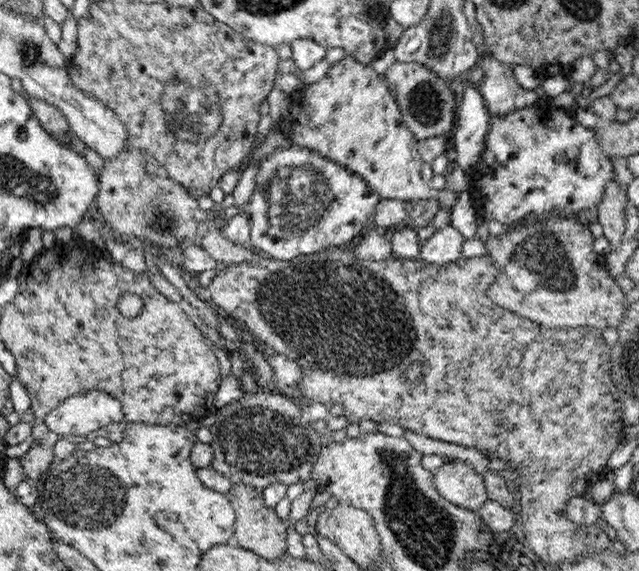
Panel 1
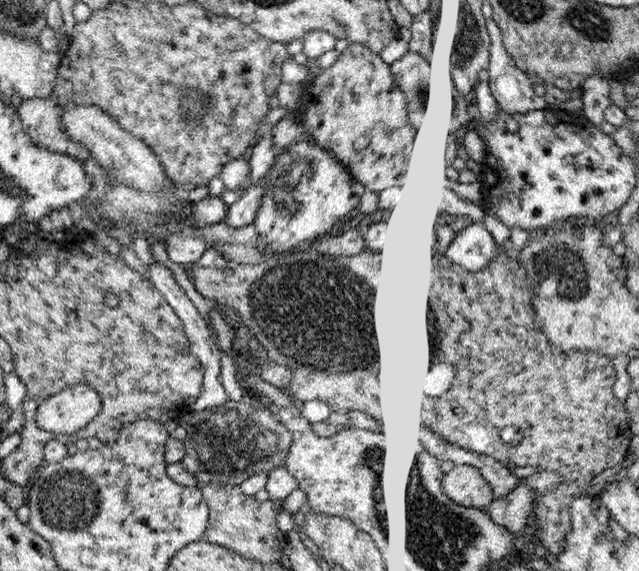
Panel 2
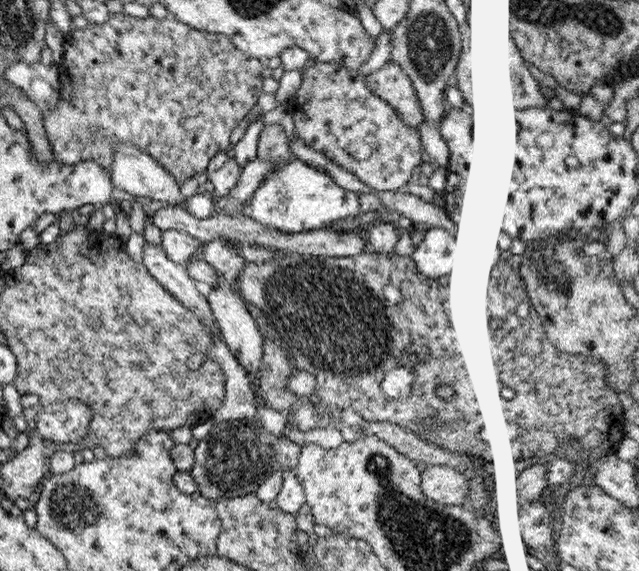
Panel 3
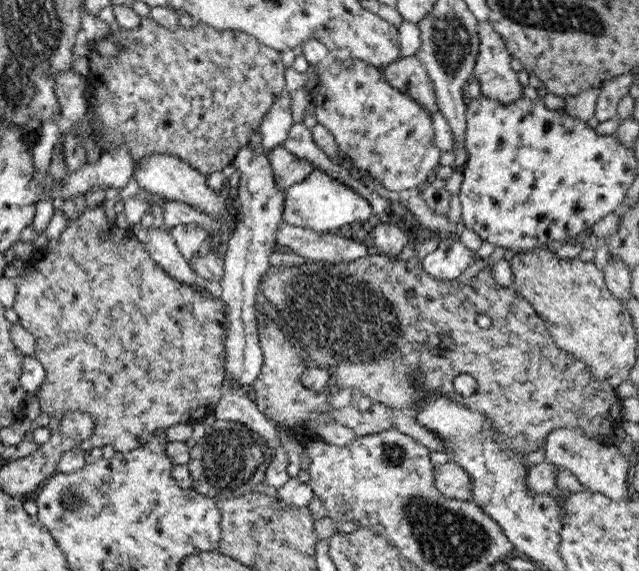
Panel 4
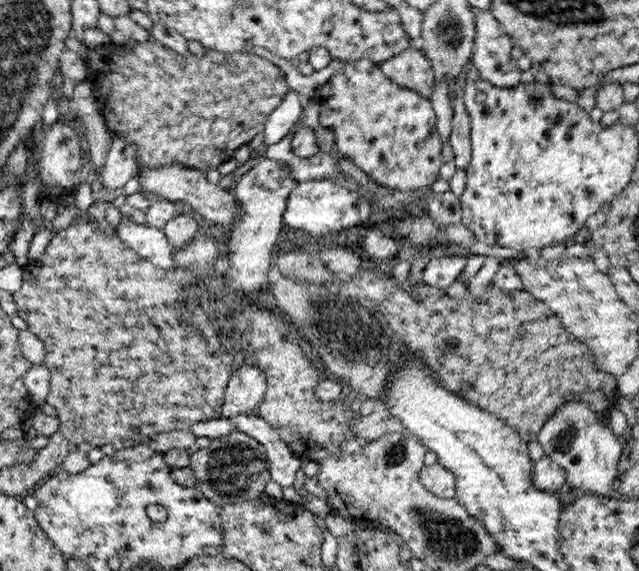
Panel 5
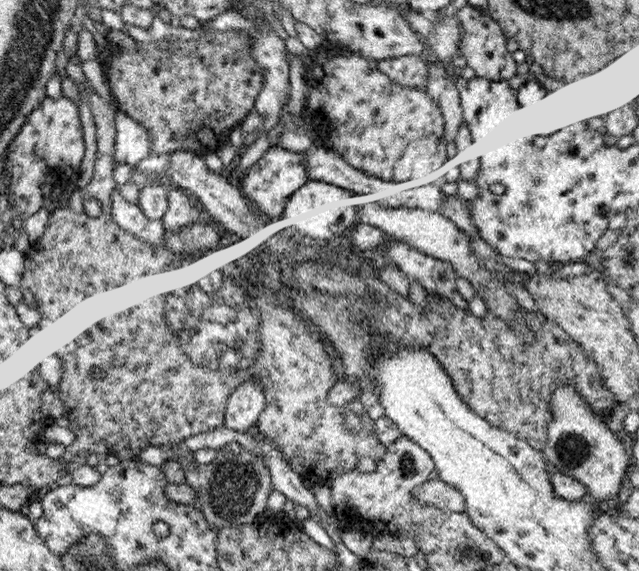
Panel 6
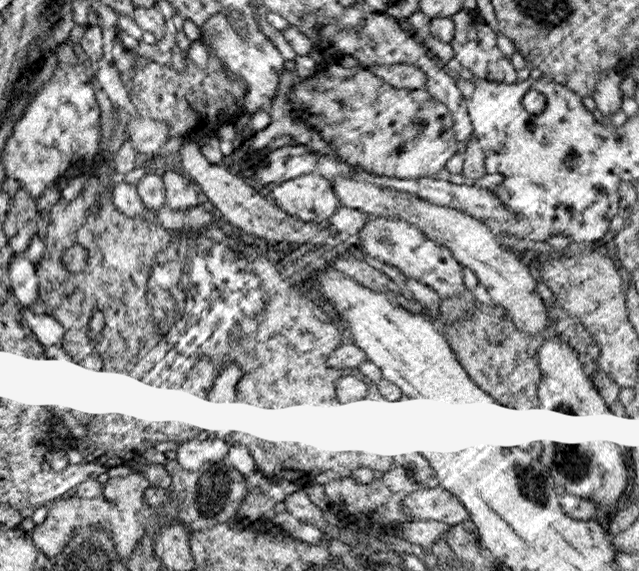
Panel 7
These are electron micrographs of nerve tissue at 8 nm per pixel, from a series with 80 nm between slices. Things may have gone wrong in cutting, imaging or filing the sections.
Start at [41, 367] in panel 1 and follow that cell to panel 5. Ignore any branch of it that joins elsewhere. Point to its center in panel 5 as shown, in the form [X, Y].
[134, 350]

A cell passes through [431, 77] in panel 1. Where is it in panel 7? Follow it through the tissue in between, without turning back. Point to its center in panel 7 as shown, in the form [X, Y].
[402, 77]

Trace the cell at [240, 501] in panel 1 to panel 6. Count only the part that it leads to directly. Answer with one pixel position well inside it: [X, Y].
[272, 556]

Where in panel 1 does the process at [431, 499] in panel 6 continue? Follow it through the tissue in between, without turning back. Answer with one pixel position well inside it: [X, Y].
[457, 482]

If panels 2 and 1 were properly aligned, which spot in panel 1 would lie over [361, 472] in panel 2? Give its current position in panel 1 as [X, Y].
[374, 472]

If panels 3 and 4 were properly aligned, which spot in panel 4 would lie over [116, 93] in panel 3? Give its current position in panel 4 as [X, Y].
[138, 90]

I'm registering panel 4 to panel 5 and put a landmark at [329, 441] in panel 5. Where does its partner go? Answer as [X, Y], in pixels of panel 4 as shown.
[326, 435]

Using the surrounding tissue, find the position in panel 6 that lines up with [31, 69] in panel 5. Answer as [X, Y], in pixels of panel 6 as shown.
[34, 59]

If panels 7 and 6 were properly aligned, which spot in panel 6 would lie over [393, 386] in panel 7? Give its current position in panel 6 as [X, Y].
[392, 422]

